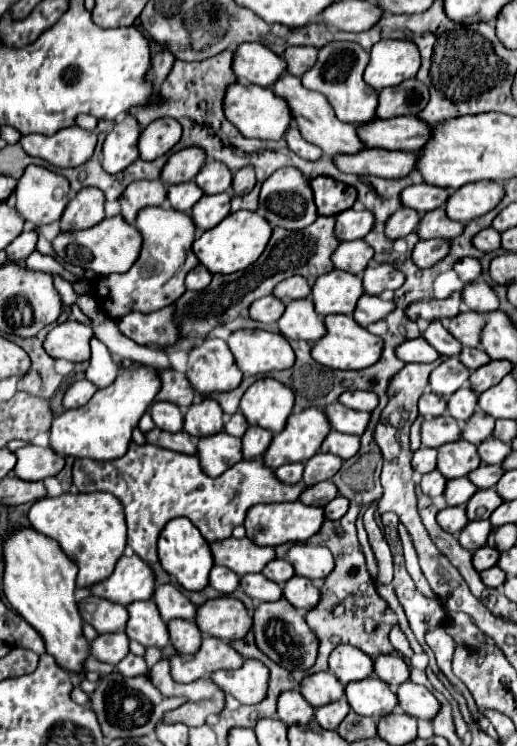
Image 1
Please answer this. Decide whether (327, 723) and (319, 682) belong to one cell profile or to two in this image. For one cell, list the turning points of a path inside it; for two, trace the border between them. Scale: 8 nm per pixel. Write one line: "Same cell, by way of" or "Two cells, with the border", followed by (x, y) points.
Two cells, with the border (316, 708), (323, 707), (324, 705), (328, 705), (328, 703), (333, 703), (334, 701), (338, 701), (338, 699), (341, 699), (343, 696), (345, 696)

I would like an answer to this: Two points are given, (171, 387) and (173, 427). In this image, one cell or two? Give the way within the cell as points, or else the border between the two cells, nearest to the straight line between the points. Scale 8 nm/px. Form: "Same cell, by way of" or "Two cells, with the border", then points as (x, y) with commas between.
Two cells, with the border (155, 401), (169, 401), (175, 403), (179, 408), (184, 409)

